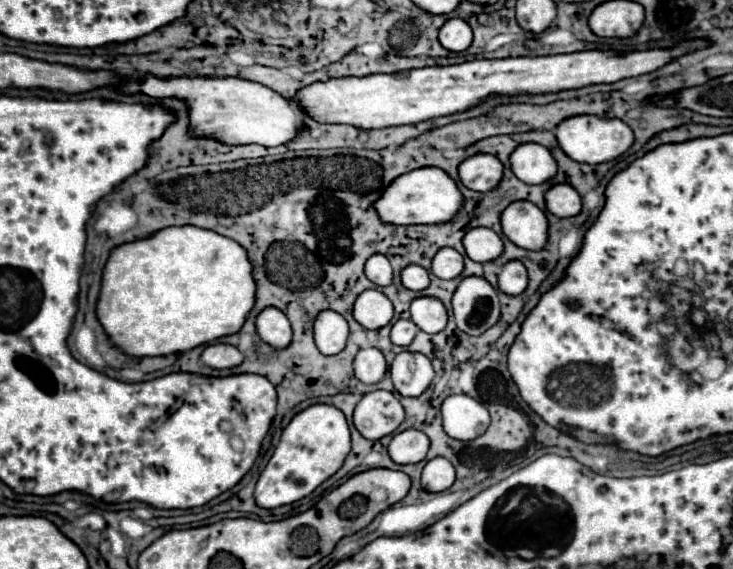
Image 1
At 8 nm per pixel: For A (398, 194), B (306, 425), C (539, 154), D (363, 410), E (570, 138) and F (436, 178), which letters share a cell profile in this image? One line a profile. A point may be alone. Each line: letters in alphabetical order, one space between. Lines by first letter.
A F
B
C
D
E

